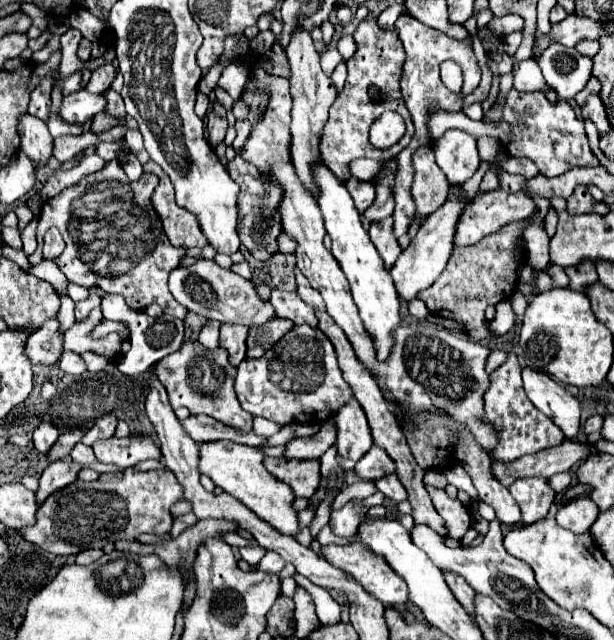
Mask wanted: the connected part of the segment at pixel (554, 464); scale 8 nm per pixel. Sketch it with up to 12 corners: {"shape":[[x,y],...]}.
{"shape":[[565,441],[509,465],[493,461],[493,475],[509,487],[523,477],[553,477],[593,445]]}

